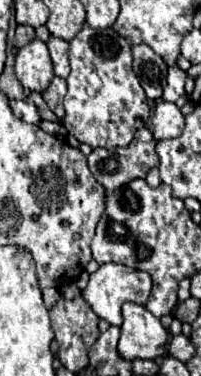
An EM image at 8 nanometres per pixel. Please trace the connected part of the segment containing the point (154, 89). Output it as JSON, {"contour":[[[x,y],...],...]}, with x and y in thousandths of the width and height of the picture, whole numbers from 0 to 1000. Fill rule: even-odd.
{"contour":[[[741,120],[662,125],[662,189],[692,205],[731,258],[761,269],[801,263],[831,226],[831,168]]]}

